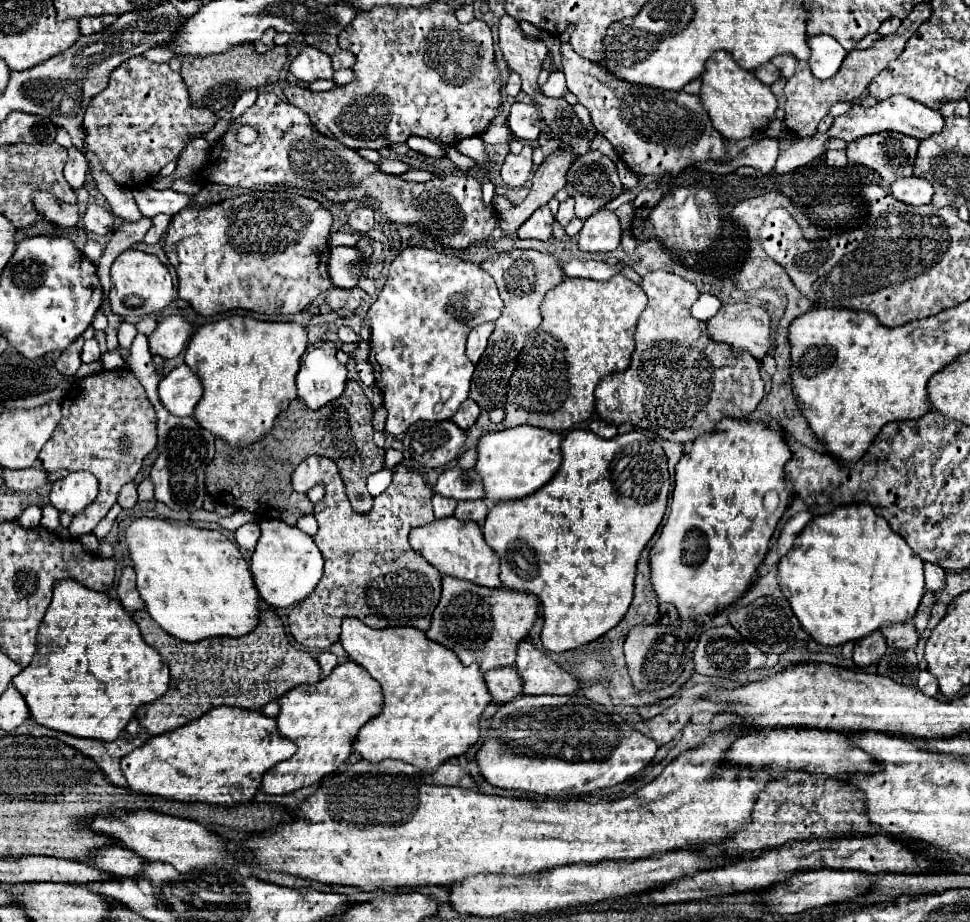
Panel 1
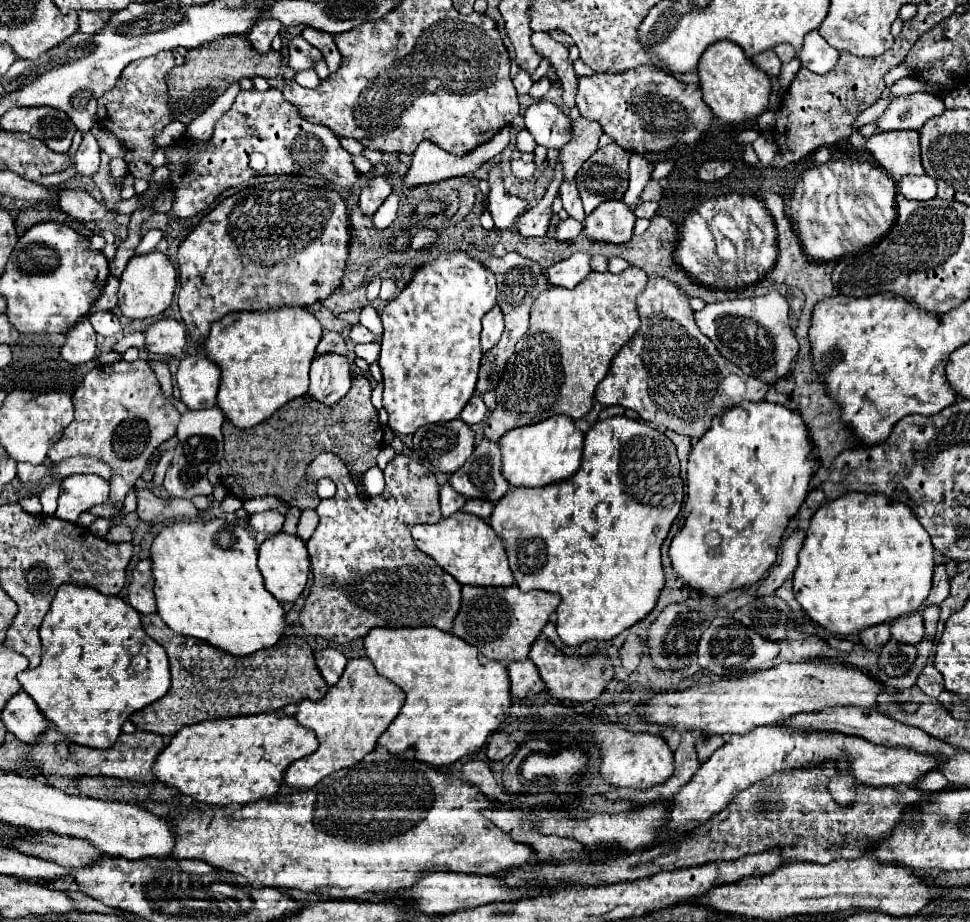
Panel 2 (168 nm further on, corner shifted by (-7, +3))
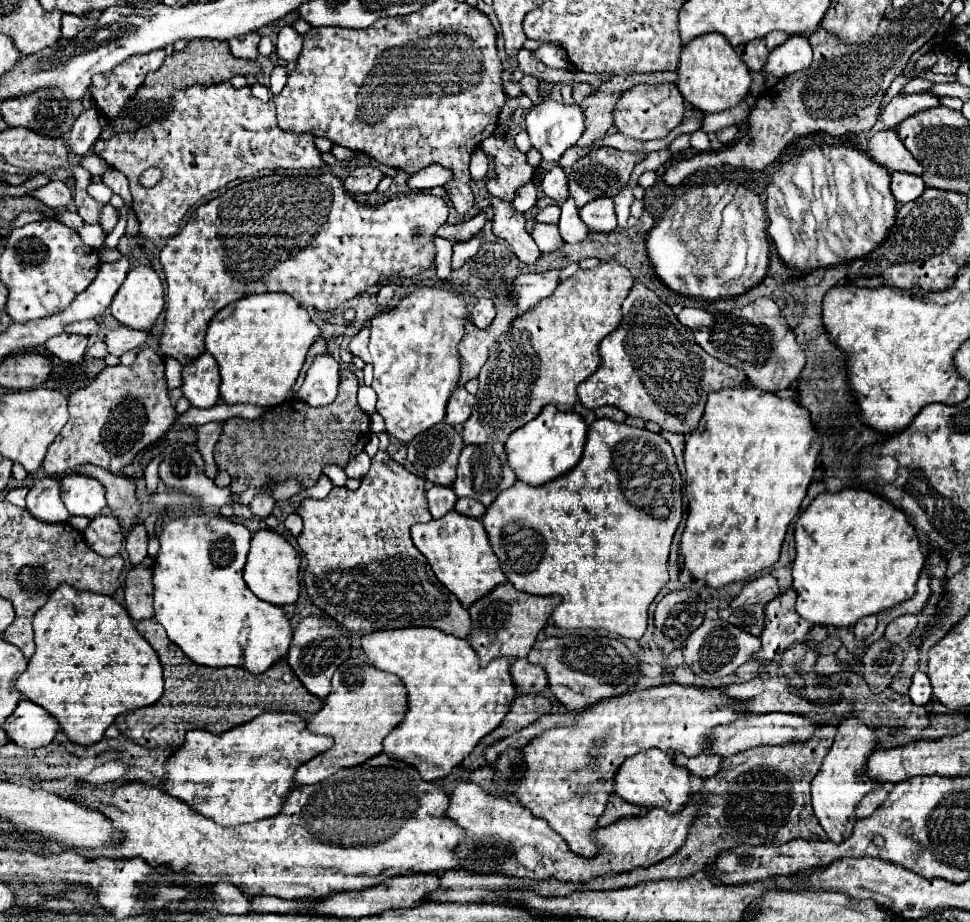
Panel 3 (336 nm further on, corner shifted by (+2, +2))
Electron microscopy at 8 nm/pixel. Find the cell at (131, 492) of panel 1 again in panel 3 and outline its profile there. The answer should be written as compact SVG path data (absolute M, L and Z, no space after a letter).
M135 524L135 528L125 540L125 546L131 566L139 566L139 562L143 562L143 558L147 556L147 530L143 528L143 524Z

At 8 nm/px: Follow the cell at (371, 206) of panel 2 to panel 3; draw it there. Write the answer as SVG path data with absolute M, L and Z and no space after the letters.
M361 166L355 168L347 178L345 178L345 188L351 194L371 194L377 184L381 182L383 172L373 166Z

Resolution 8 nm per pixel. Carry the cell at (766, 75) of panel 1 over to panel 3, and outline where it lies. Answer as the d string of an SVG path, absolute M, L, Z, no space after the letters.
M755 40L755 42L747 42L743 46L737 46L735 52L739 54L739 58L745 62L745 66L751 70L751 72L761 72L767 56L769 56L769 50L765 46L765 40Z

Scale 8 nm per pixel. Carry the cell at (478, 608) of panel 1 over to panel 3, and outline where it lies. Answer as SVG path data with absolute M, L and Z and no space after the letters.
M511 582L497 586L485 598L477 600L469 610L473 630L467 640L479 654L481 666L487 666L493 658L499 656L525 658L559 602L561 602L559 596L533 596L519 592Z

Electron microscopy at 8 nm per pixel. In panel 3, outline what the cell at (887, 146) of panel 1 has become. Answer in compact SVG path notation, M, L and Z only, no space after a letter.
M895 130L877 132L869 140L867 154L871 154L871 158L875 162L889 168L891 172L901 170L901 172L909 172L909 174L923 174L923 168L913 158L913 154L903 146L903 142Z

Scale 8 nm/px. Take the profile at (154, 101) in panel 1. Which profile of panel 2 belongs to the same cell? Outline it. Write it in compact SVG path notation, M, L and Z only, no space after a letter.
M160 51L154 57L132 61L116 81L116 87L106 91L98 99L98 125L116 135L126 159L142 159L148 163L158 149L154 137L174 121L170 107L166 77L176 67L176 57L172 51Z

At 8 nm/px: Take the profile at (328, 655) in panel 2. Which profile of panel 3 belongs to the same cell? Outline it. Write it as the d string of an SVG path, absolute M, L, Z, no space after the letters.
M307 616L303 618L293 632L293 642L287 654L287 664L293 670L293 674L301 680L301 684L317 698L327 698L331 690L331 676L333 672L351 656L351 642L345 630L339 626L331 626L321 618Z

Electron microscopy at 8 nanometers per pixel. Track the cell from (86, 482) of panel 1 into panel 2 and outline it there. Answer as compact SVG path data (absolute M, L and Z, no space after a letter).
M70 475L62 479L56 517L64 521L78 521L78 515L94 505L108 501L108 481L96 475Z

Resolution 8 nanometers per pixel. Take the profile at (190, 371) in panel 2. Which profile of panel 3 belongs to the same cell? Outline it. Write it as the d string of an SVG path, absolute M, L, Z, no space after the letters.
M205 352L195 362L183 368L183 396L195 408L215 406L219 400L219 366L215 358Z

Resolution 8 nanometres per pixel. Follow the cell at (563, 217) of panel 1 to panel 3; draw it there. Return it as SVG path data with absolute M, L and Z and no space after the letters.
M555 166L551 170L545 172L543 180L541 180L541 190L553 198L555 202L563 202L569 192L567 192L567 178L565 178L565 172L561 166Z

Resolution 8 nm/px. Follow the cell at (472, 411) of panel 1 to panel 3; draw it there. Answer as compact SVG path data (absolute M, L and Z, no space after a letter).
M455 388L449 402L447 402L447 416L445 420L449 424L463 424L469 414L471 414L471 406L475 402L475 396L469 394L465 388Z

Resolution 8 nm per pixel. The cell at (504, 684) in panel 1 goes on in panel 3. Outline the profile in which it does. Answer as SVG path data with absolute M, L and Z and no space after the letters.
M515 660L511 664L511 674L519 694L541 694L547 688L547 674L541 666L535 666L523 660Z

